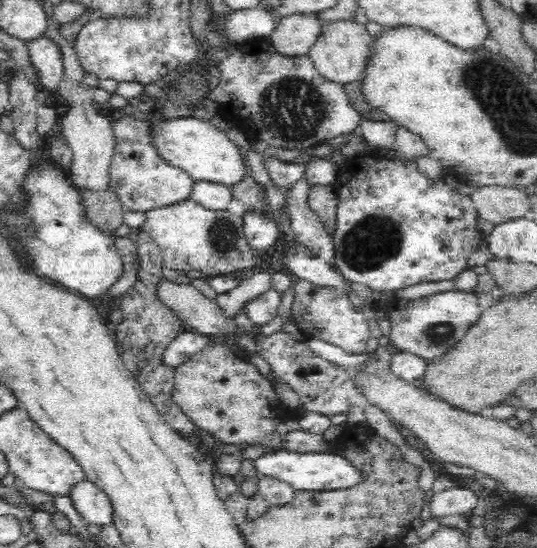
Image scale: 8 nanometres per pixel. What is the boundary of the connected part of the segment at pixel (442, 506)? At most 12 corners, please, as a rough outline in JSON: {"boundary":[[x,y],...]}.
{"boundary":[[457,484],[435,494],[429,509],[434,517],[475,509],[475,491]]}

